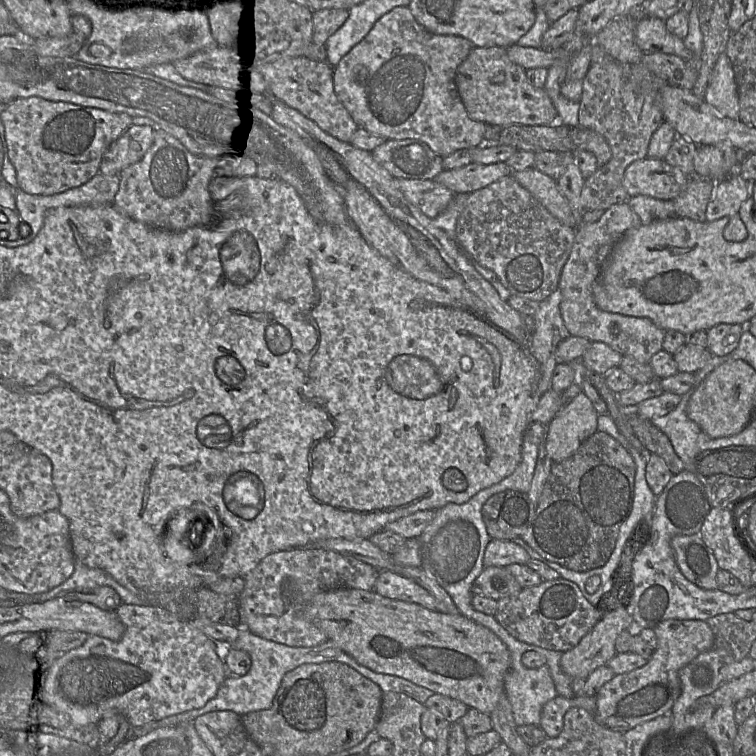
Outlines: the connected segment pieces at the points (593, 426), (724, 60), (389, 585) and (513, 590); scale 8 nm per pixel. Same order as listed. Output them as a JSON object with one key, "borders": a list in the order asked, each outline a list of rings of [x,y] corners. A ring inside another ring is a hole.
{"borders":[[[[583,390],[567,405],[563,405],[546,428],[544,445],[553,463],[561,462],[572,456],[581,444],[597,431],[598,413]]],[[[725,52],[718,57],[708,81],[704,101],[722,116],[739,119],[739,96],[734,71]]],[[[382,570],[373,590],[383,597],[419,604],[429,610],[439,611],[437,600],[410,578],[389,570]]],[[[484,567],[472,586],[473,595],[480,595],[495,600],[517,595],[523,588],[505,567]]]]}

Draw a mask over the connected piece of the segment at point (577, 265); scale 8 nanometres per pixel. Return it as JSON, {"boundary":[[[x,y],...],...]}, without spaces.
{"boundary":[[[627,202],[614,204],[594,223],[579,224],[570,256],[565,263],[558,288],[561,291],[560,312],[569,335],[607,344],[623,356],[632,356],[649,363],[652,356],[663,350],[666,331],[649,318],[627,316],[601,310],[593,298],[592,287],[613,246],[630,229],[641,224],[638,215]]]}

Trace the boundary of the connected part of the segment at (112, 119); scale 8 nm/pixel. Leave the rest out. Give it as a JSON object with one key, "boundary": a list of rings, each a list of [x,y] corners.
{"boundary":[[[40,97],[17,99],[7,104],[1,113],[1,120],[5,129],[9,158],[16,170],[18,186],[28,194],[51,196],[85,184],[99,173],[103,155],[132,125],[132,119],[126,113],[111,113],[67,102],[52,102]]]}

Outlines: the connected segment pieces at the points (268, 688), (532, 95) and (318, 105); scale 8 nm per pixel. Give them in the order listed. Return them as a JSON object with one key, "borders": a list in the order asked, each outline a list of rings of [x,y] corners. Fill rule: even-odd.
{"borders":[[[[242,628],[237,639],[229,644],[227,648],[229,647],[246,651],[249,654],[252,661],[251,668],[245,675],[228,675],[219,687],[215,697],[210,699],[201,708],[188,710],[160,720],[151,721],[139,727],[133,727],[133,737],[145,735],[160,727],[182,726],[186,723],[193,723],[195,718],[211,711],[230,710],[242,716],[249,712],[268,709],[279,689],[283,676],[296,667],[309,663],[316,664],[336,661],[347,664],[377,684],[383,693],[404,693],[422,704],[424,704],[429,697],[435,694],[432,690],[414,684],[404,678],[384,673],[376,673],[370,670],[369,668],[359,664],[353,657],[342,651],[332,640],[327,640],[326,642],[314,647],[291,647],[285,644],[263,639],[249,630]]],[[[474,47],[458,66],[455,83],[473,120],[501,127],[551,125],[558,121],[558,113],[544,88],[536,88],[528,82],[525,69],[509,59],[506,48]]],[[[306,56],[282,57],[255,67],[273,97],[296,109],[336,139],[350,141],[358,126],[334,92],[333,67],[327,61],[314,61]]]]}

